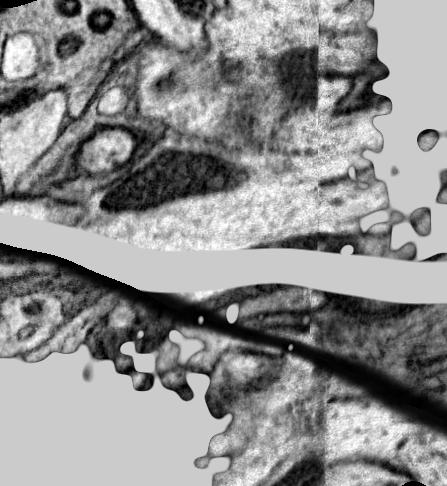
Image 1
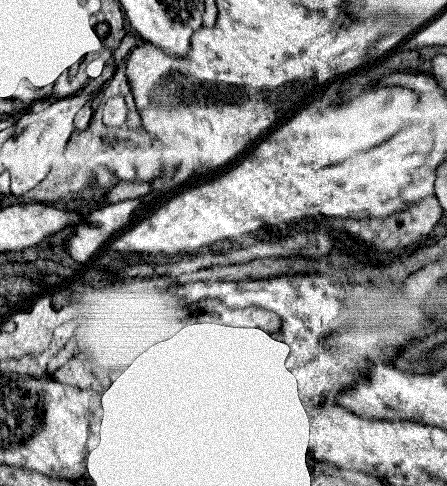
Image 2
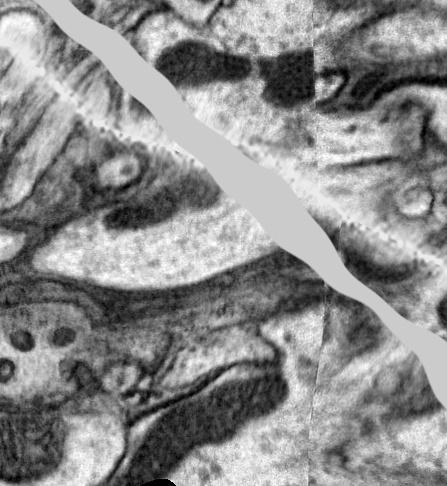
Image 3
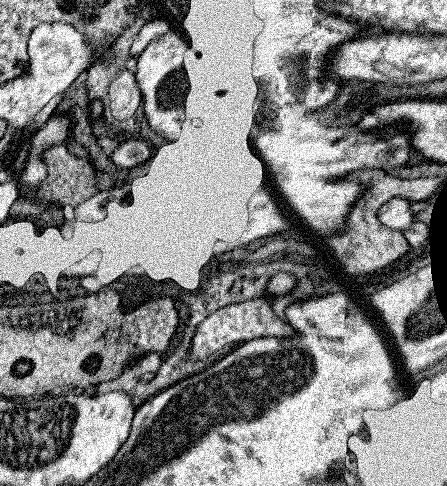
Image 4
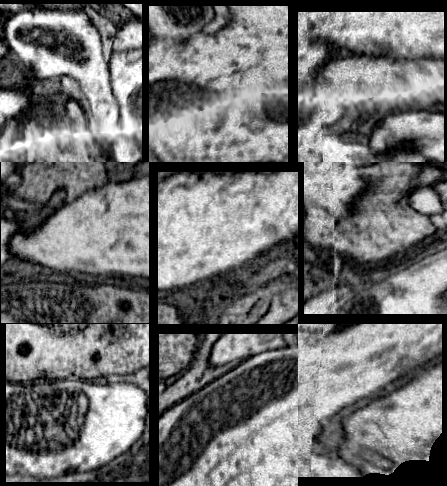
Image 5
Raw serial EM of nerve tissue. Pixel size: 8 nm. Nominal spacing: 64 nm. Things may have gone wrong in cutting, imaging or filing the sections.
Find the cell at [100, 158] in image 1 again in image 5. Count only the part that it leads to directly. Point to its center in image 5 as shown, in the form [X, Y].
[127, 154]

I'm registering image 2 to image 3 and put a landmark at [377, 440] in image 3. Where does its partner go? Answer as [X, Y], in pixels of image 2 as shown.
[382, 396]

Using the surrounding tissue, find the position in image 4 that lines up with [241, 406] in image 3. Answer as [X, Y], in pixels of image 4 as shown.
[269, 383]

